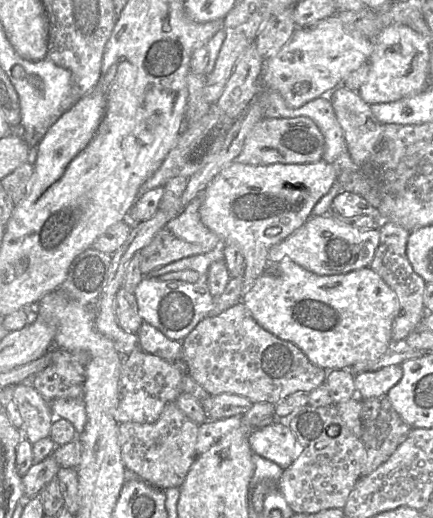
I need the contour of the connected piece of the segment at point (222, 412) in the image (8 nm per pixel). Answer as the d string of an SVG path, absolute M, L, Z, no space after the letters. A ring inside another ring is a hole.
M235 394L209 396L200 403L205 412L206 420L243 416L253 405L246 397Z

